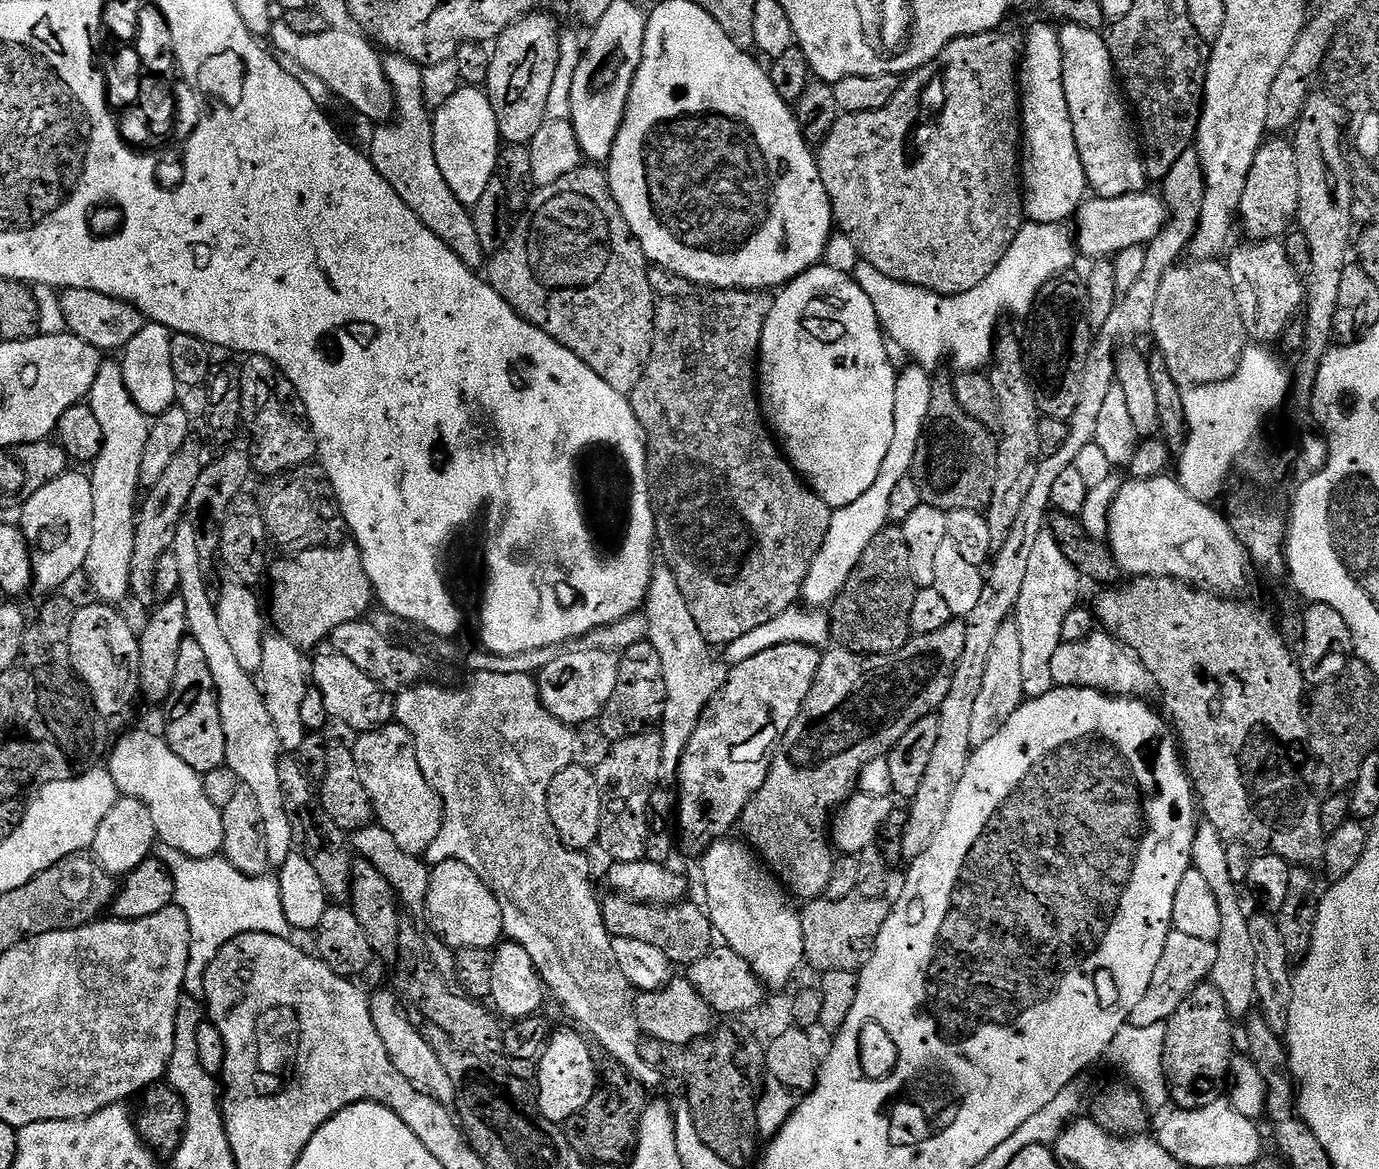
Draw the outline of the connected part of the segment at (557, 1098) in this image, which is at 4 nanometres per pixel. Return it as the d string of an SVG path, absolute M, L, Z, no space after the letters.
M568 1028L561 1032L553 1031L548 1037L545 1052L538 1059L540 1069L536 1068L534 1072L534 1091L540 1112L547 1120L558 1125L563 1125L564 1120L571 1116L572 1119L579 1117L580 1111L586 1102L590 1102L598 1087L596 1060L588 1049L589 1041L579 1031L576 1032L571 1032Z

